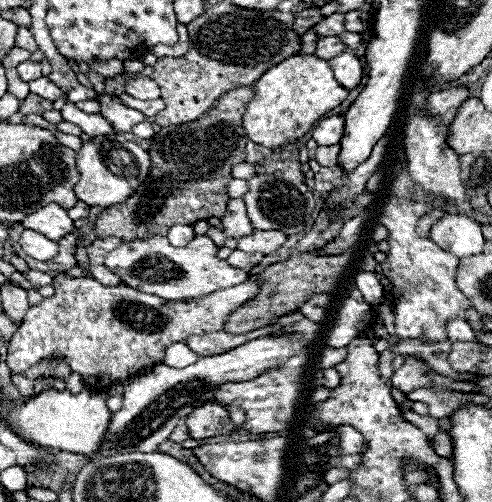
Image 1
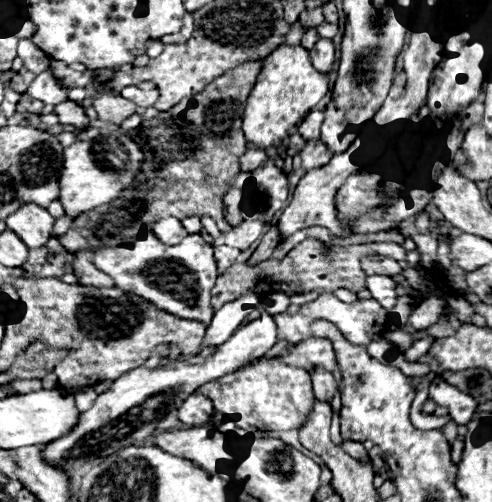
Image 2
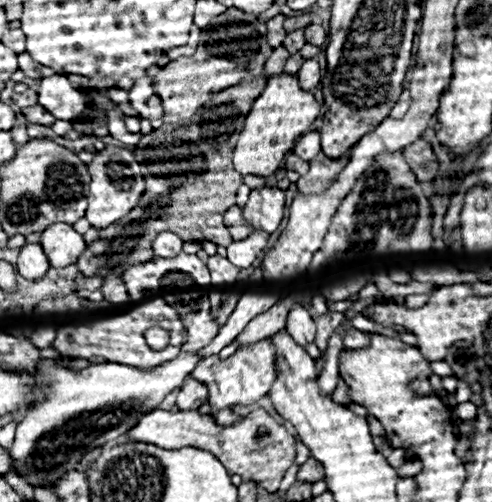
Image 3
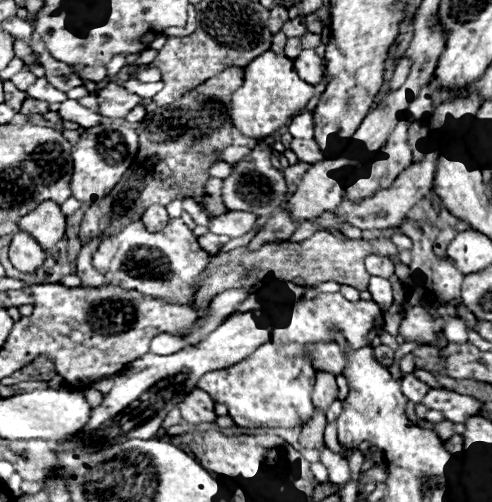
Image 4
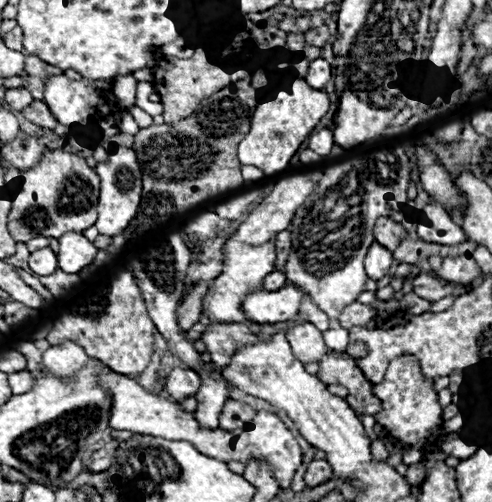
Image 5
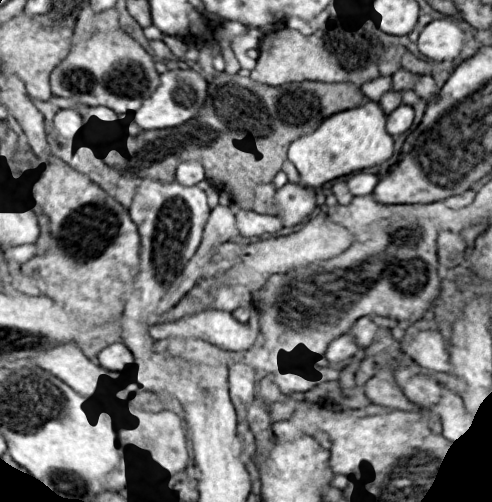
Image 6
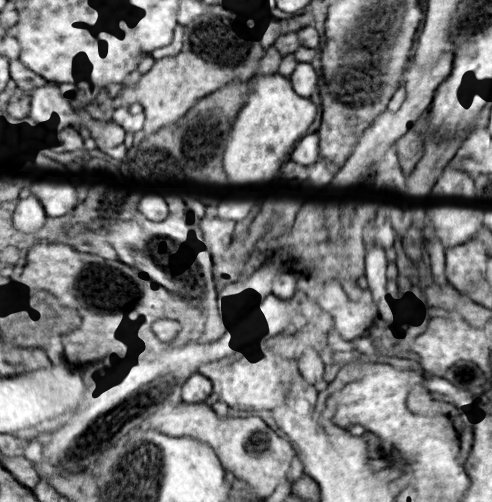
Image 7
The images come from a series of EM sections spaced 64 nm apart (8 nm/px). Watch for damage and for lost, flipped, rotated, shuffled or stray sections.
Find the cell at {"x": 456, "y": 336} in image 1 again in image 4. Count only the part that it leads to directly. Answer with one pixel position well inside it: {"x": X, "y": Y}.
{"x": 457, "y": 333}

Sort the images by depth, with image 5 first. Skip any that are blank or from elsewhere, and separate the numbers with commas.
5, 6, 3, 7, 2, 4, 1

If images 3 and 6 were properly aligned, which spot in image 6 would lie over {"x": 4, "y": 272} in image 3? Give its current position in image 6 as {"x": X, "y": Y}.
{"x": 35, "y": 121}

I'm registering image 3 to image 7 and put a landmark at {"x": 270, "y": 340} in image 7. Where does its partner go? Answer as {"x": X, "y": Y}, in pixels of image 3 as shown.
{"x": 261, "y": 318}

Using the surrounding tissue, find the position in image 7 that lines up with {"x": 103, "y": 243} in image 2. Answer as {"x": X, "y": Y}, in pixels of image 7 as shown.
{"x": 108, "y": 217}

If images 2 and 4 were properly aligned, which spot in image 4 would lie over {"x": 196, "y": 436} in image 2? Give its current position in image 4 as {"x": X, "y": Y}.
{"x": 200, "y": 432}

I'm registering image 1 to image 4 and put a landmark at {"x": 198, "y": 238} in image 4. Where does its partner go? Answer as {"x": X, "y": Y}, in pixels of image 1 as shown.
{"x": 229, "y": 256}

